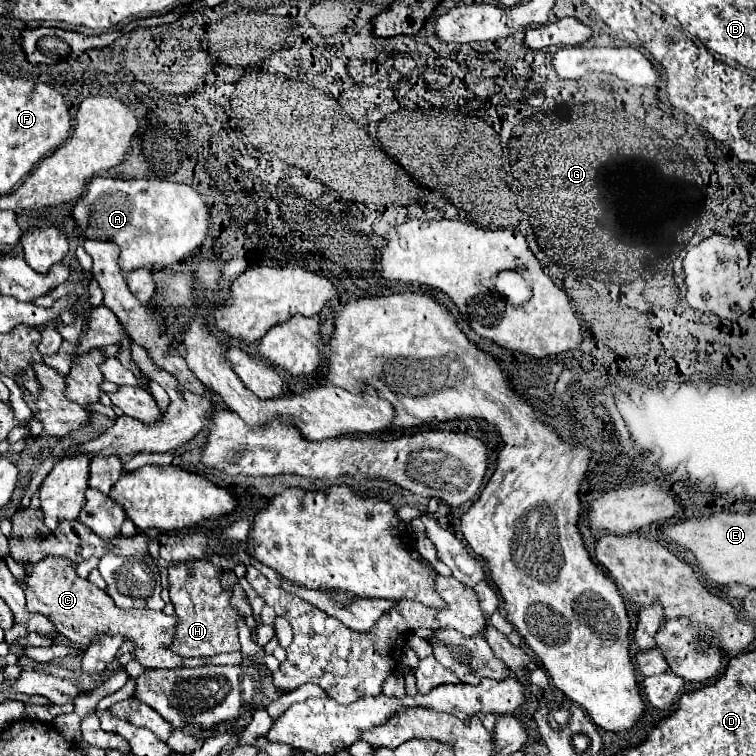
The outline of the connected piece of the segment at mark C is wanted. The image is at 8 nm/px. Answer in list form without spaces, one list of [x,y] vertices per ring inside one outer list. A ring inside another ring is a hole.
[[[45,556],[45,560],[33,562],[25,566],[27,578],[25,582],[25,596],[29,612],[41,612],[47,616],[57,630],[75,644],[83,644],[87,648],[97,632],[109,634],[123,634],[127,640],[135,642],[135,660],[143,666],[151,668],[177,668],[181,664],[181,656],[167,650],[167,644],[173,636],[175,616],[167,616],[157,610],[123,610],[115,606],[113,598],[93,586],[89,580],[81,578],[75,570],[75,564],[69,564],[63,556]]]

